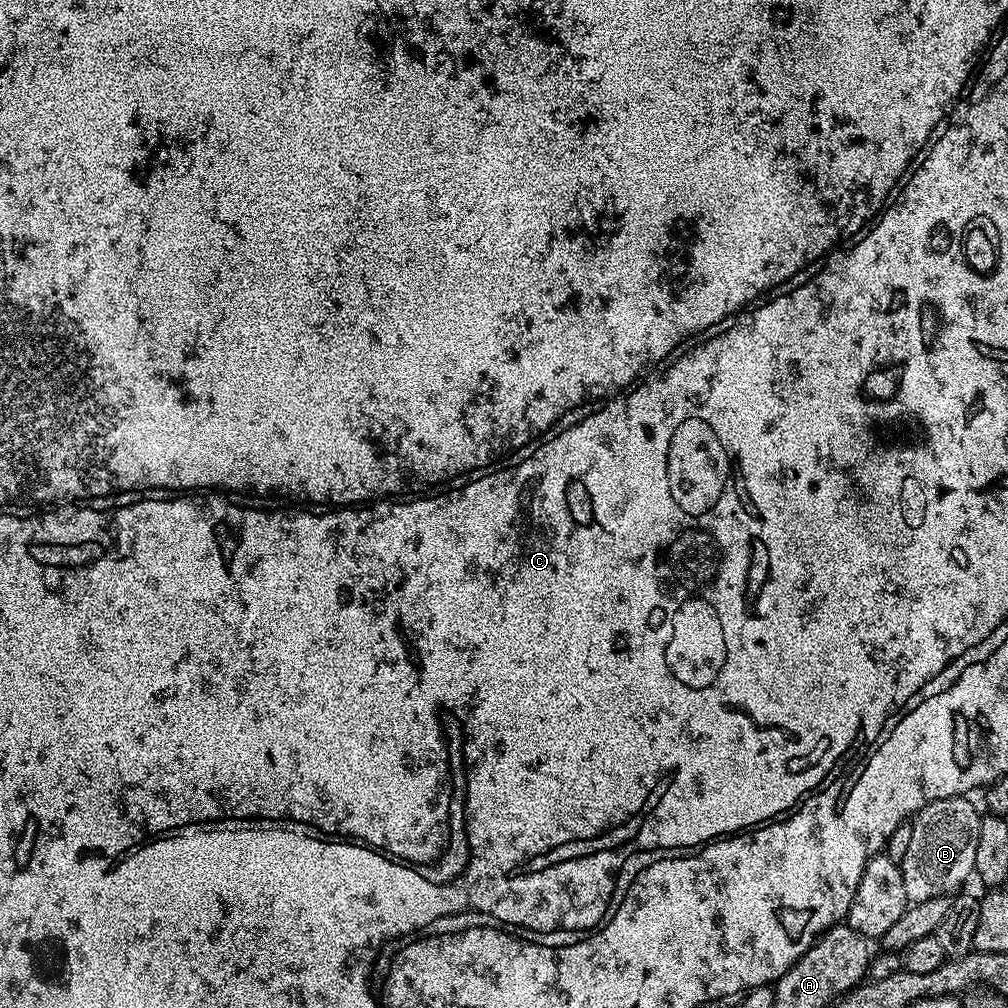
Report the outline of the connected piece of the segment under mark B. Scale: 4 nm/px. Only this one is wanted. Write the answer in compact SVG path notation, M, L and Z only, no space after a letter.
M968 796L942 798L930 802L911 817L910 846L898 861L902 886L906 886L906 898L911 903L926 902L926 898L952 896L963 889L960 887L968 879L973 879L982 812L970 801Z

